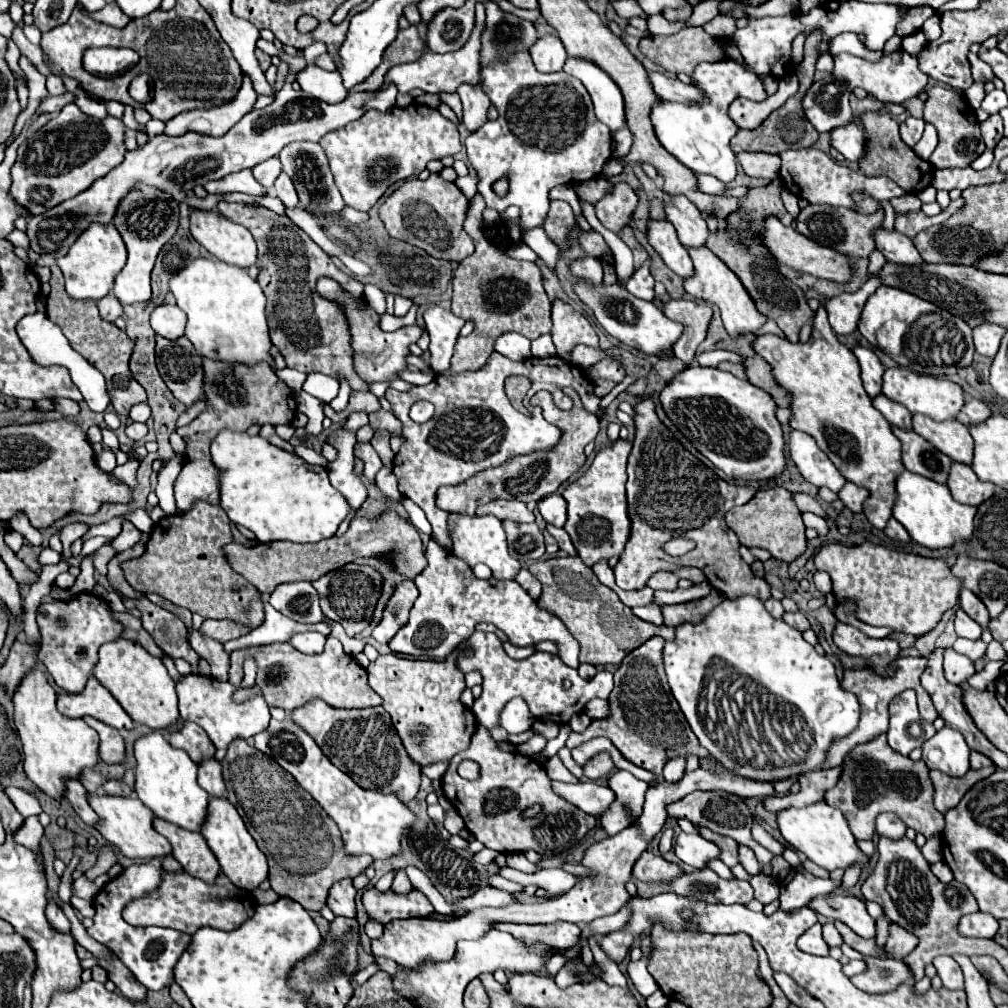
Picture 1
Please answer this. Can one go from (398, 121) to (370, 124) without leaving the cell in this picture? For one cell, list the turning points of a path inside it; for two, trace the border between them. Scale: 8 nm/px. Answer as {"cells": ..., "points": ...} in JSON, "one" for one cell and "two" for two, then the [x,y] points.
{"cells":"one","points":[[384,120]]}

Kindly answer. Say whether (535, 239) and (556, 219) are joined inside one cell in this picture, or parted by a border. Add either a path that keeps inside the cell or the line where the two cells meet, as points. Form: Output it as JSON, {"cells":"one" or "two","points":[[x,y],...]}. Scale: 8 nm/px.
{"cells":"two","points":[[542,226],[545,229],[545,232],[549,235],[549,238],[558,246],[558,249],[560,249],[561,252]]}

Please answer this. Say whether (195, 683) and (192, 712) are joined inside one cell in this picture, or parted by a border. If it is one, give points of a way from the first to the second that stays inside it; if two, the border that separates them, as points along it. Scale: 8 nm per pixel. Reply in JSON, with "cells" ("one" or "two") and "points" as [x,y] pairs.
{"cells":"one","points":[[200,704]]}

